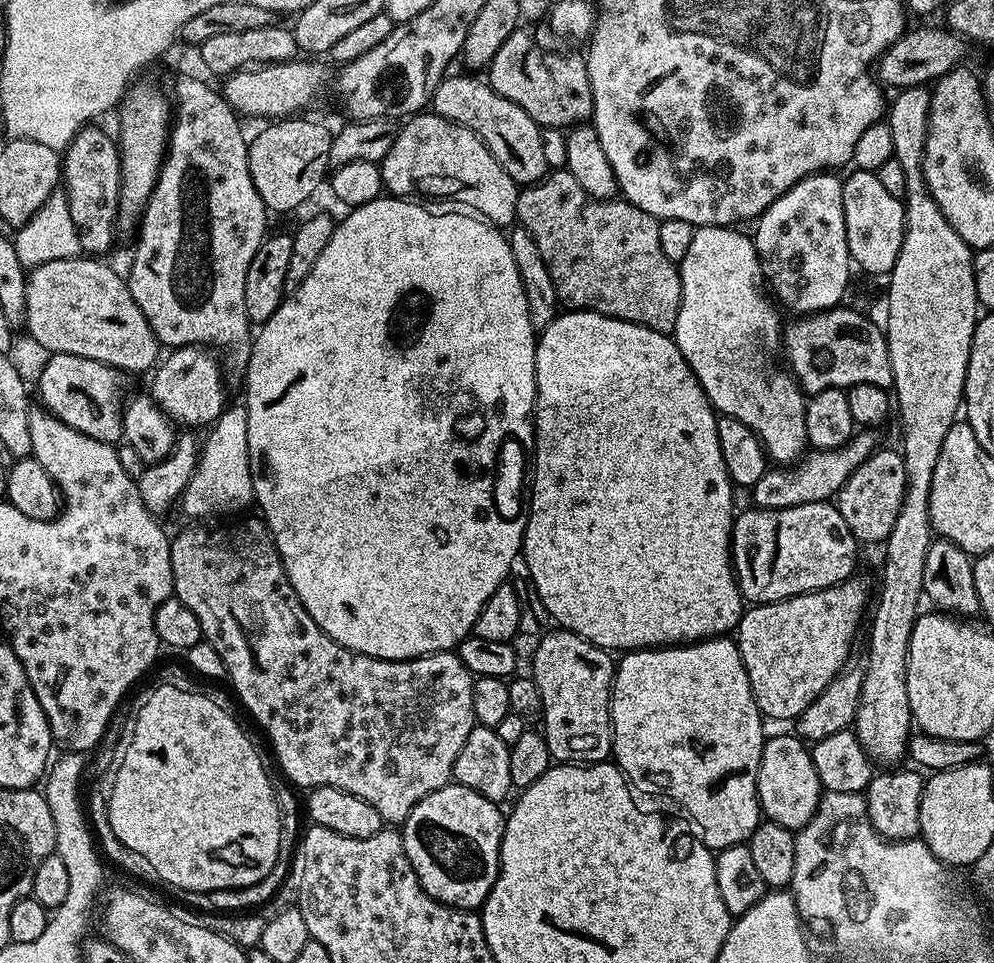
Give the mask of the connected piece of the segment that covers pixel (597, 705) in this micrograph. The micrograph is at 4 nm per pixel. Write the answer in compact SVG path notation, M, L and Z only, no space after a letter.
M548 630L532 656L532 681L542 694L542 735L553 761L598 764L612 756L614 660L576 632Z

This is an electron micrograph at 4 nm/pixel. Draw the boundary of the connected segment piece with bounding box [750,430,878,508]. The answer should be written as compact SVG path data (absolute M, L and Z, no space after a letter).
M860 430L843 448L822 448L812 450L791 466L776 466L765 472L757 484L750 489L751 503L758 508L785 508L802 506L806 502L828 502L848 481L850 474L867 456L877 451L876 436L872 430Z

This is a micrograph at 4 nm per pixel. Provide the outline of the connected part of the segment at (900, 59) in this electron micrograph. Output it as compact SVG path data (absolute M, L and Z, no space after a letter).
M947 27L916 28L905 31L904 35L891 44L874 65L874 76L881 85L892 90L918 88L931 85L961 63L966 41L964 37L948 31Z

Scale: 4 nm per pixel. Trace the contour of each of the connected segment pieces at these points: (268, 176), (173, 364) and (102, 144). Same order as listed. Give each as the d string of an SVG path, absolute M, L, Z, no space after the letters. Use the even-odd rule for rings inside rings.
M285 118L269 123L256 137L251 137L248 145L248 165L250 178L262 198L264 207L276 212L292 212L299 204L304 204L316 192L320 183L325 183L330 172L330 146L333 133L324 124L304 118Z
M203 346L177 348L169 351L157 363L152 376L150 395L168 419L180 424L216 423L226 407L224 401L224 380L220 377L220 364L213 353ZM180 423L180 424L179 424Z
M85 126L80 133L68 143L62 152L62 191L68 198L70 218L78 230L80 247L85 253L100 258L112 248L118 237L118 213L120 210L120 149L117 141L112 140L97 126Z

